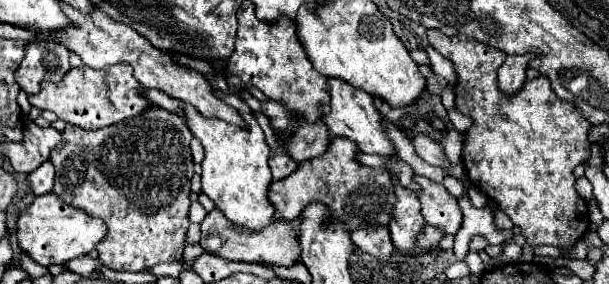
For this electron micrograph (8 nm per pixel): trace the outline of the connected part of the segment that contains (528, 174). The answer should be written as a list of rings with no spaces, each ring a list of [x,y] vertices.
[[[434,29],[428,31],[428,41],[446,59],[454,63],[458,75],[458,83],[454,85],[456,109],[472,119],[472,127],[464,133],[462,149],[462,167],[470,183],[476,185],[490,201],[494,201],[500,207],[500,211],[504,211],[512,219],[514,225],[522,227],[522,233],[530,247],[536,245],[572,247],[590,227],[588,205],[576,193],[574,189],[576,177],[572,173],[576,165],[586,163],[586,159],[590,157],[588,141],[590,123],[576,111],[572,103],[562,101],[554,95],[550,81],[544,75],[526,81],[520,91],[510,95],[510,99],[502,99],[502,91],[498,91],[498,69],[506,59],[504,51],[498,51],[486,43],[480,43],[464,35],[446,37],[444,33],[438,33]]]

